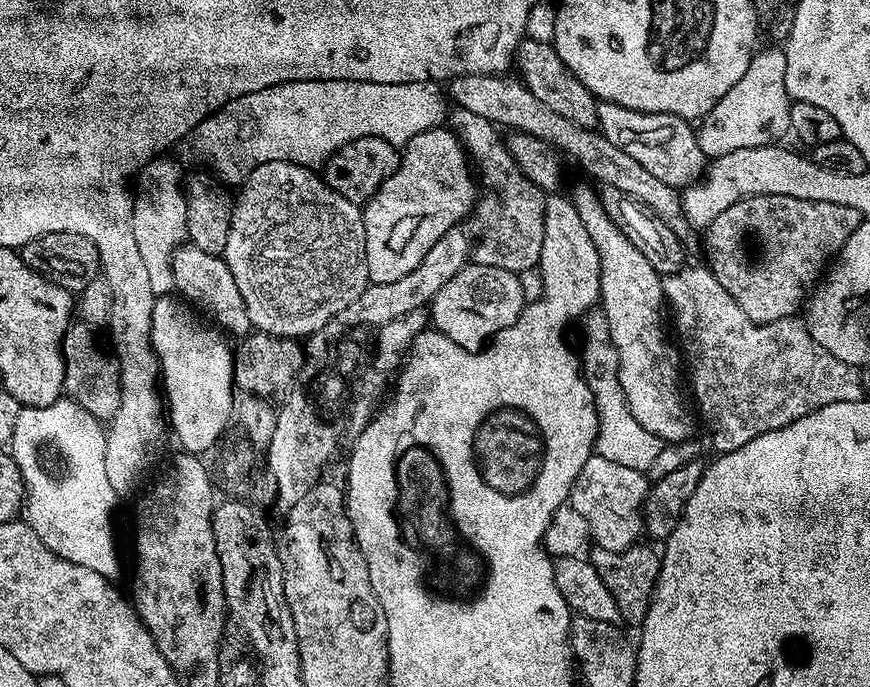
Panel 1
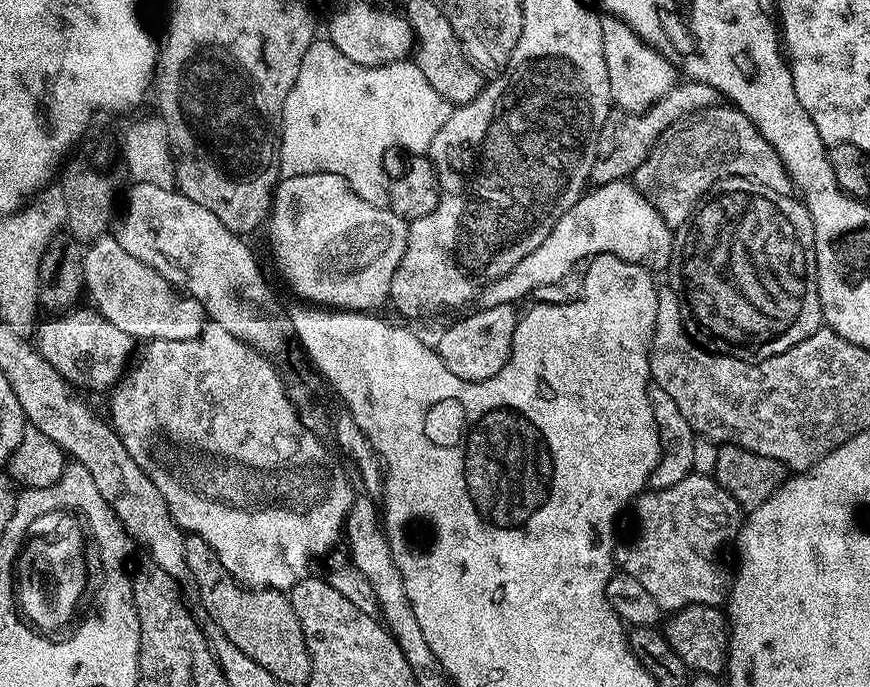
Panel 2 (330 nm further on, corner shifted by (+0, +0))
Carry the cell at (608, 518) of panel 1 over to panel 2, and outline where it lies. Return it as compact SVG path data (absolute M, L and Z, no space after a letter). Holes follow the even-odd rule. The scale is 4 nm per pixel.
M690 475L682 478L682 482L674 482L674 486L669 488L658 488L655 490L645 490L636 497L634 501L634 512L636 508L636 533L632 536L632 541L628 544L628 549L624 552L623 571L628 572L634 578L638 578L638 582L642 582L642 586L646 586L646 591L654 597L654 602L658 602L658 606L665 613L671 614L680 608L685 608L691 604L710 604L720 606L725 603L728 590L730 587L730 576L724 573L724 564L720 561L720 551L724 548L724 543L731 541L736 533L740 531L742 523L742 509L736 499L720 484L716 483L711 475L700 476Z

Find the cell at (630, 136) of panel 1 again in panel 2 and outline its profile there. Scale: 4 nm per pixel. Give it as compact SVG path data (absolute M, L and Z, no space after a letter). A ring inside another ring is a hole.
M607 14L601 15L600 20L602 51L610 78L612 103L621 112L645 112L654 102L658 102L658 98L670 94L678 82L678 69L657 48L651 48L638 34L634 34L626 22Z

